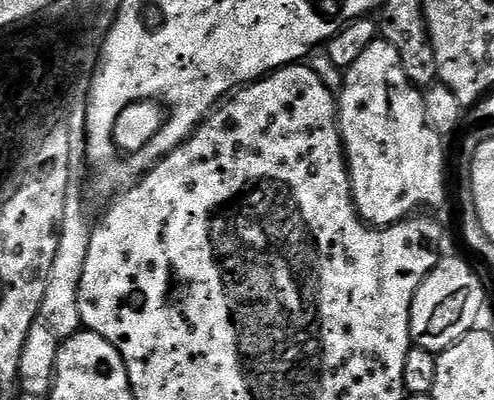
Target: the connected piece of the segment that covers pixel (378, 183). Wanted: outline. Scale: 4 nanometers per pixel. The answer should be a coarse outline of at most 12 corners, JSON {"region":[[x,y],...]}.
{"region":[[398,50],[343,73],[352,201],[385,228],[444,200],[445,141]]}

